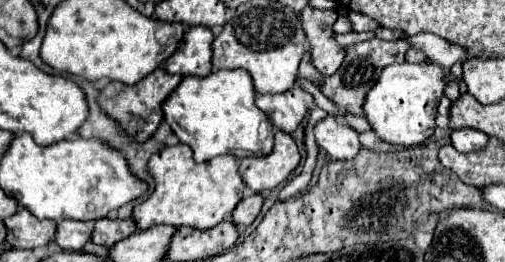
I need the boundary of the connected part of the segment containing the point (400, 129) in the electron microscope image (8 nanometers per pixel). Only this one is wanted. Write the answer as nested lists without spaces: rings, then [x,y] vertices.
[[[435,62],[429,64],[391,64],[383,70],[377,84],[367,92],[363,114],[375,136],[397,146],[419,146],[435,130],[435,114],[445,90],[445,74]]]

